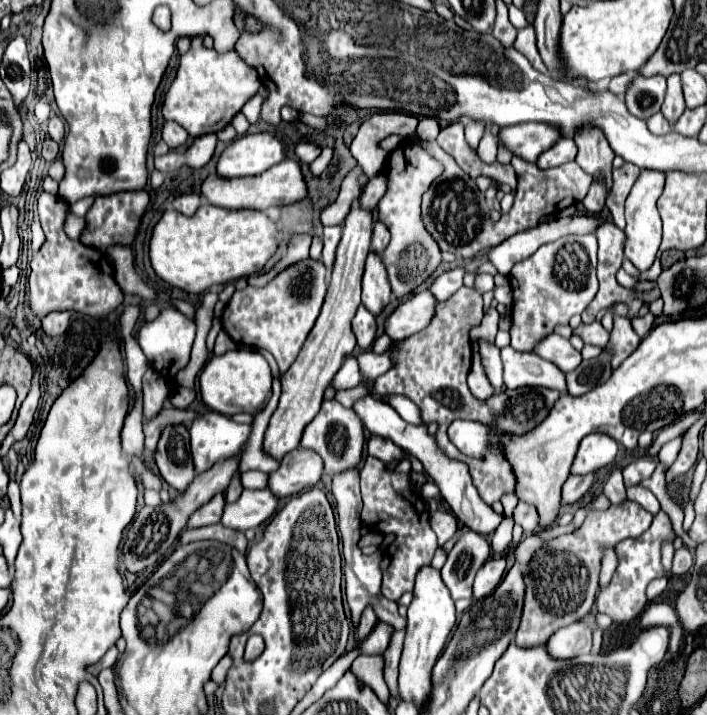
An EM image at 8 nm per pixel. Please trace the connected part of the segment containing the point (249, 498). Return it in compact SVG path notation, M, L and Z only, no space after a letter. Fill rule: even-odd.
M244 489L236 503L224 507L222 525L238 531L260 527L278 511L278 497L270 489Z

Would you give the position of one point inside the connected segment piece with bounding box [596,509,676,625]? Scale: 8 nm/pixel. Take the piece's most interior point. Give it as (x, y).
(624, 600)

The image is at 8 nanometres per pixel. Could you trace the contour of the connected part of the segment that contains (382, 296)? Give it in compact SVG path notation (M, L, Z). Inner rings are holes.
M370 253L362 277L362 305L372 315L380 315L388 303L390 303L390 285L388 285L386 269L380 261L380 255Z

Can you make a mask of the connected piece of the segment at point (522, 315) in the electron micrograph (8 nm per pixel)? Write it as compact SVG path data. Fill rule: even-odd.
M570 235L546 243L532 257L516 263L510 271L514 291L512 305L512 347L516 351L534 351L534 347L558 325L568 325L572 315L580 315L598 291L596 279L596 235Z

